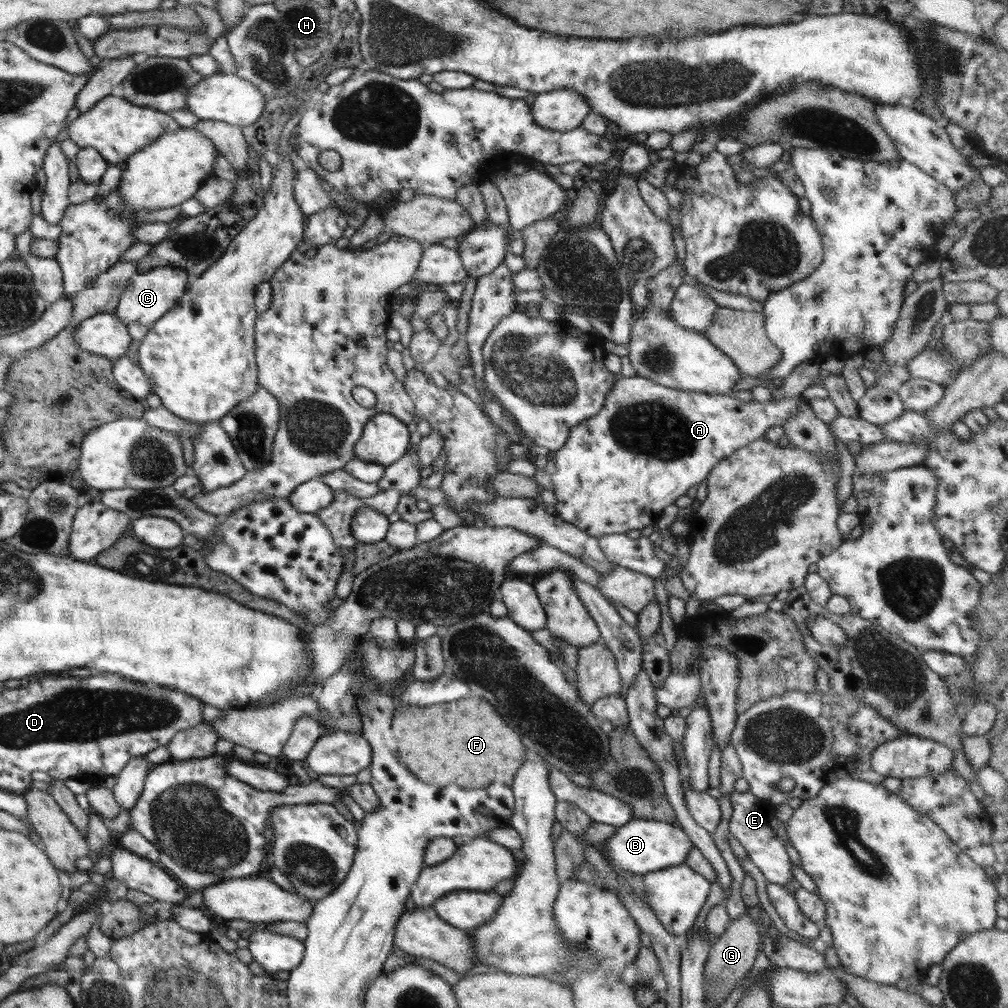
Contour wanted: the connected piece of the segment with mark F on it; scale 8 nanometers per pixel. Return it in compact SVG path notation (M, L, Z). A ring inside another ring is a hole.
M470 698L434 706L399 706L391 720L391 731L398 752L406 758L407 769L426 784L436 787L458 784L472 789L486 788L498 779L510 787L525 761L520 736L484 700Z

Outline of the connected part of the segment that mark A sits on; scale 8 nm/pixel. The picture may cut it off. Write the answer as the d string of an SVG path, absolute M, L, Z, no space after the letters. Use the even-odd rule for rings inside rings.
M643 376L622 377L615 381L598 414L574 427L563 448L547 455L546 471L551 478L550 489L556 495L556 516L596 539L606 534L641 531L650 523L655 524L666 506L705 480L718 461L764 437L771 426L783 426L802 403L809 403L803 395L778 402L742 403L732 392L706 394L668 388Z

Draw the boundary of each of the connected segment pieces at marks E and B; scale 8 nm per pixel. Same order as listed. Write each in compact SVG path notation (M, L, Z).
M749 790L744 793L733 791L730 794L732 803L732 818L729 823L729 833L744 846L747 856L762 871L769 882L785 885L794 879L790 865L790 857L786 853L786 825L776 817L778 805L773 805L768 799L754 796Z
M633 819L618 827L602 845L607 848L610 864L639 875L684 863L693 847L689 836L680 827L652 819Z

